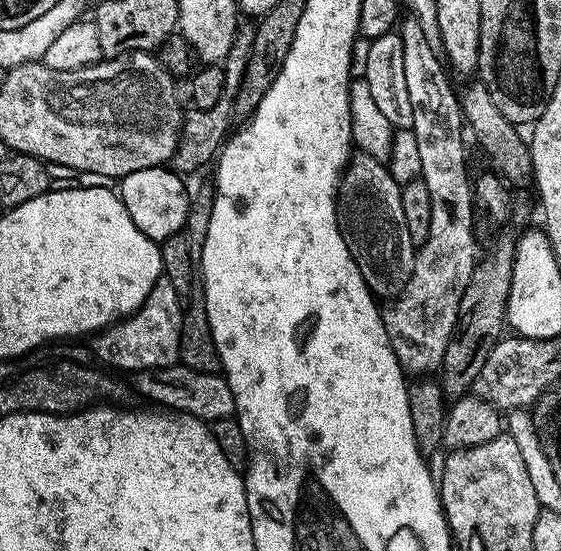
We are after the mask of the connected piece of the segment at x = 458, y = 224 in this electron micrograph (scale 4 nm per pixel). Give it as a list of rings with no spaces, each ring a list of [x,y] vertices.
[[[412,16],[406,19],[399,26],[403,40],[403,76],[407,76],[407,96],[411,96],[411,129],[415,144],[419,144],[420,181],[425,183],[431,199],[431,220],[429,236],[420,243],[413,259],[413,274],[401,293],[382,309],[381,319],[387,328],[391,348],[406,375],[429,376],[432,370],[433,373],[440,371],[447,344],[457,326],[459,300],[463,300],[467,280],[471,280],[475,265],[475,199],[471,174],[469,178],[469,170],[465,167],[465,138],[461,135],[463,115],[458,91],[453,91],[449,84],[450,71],[439,57],[434,43],[423,36],[419,20]]]

